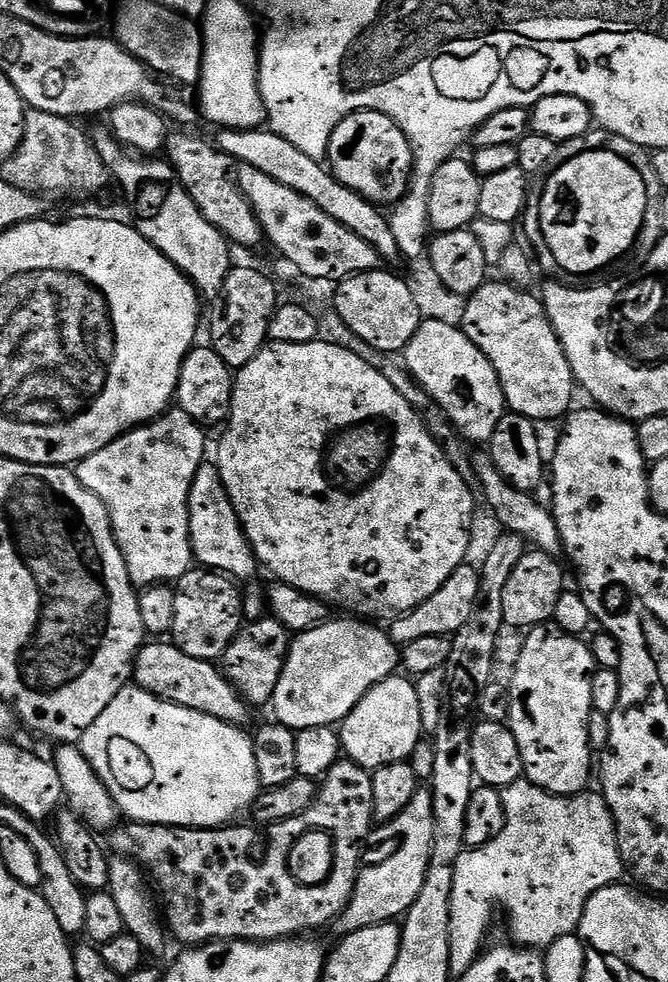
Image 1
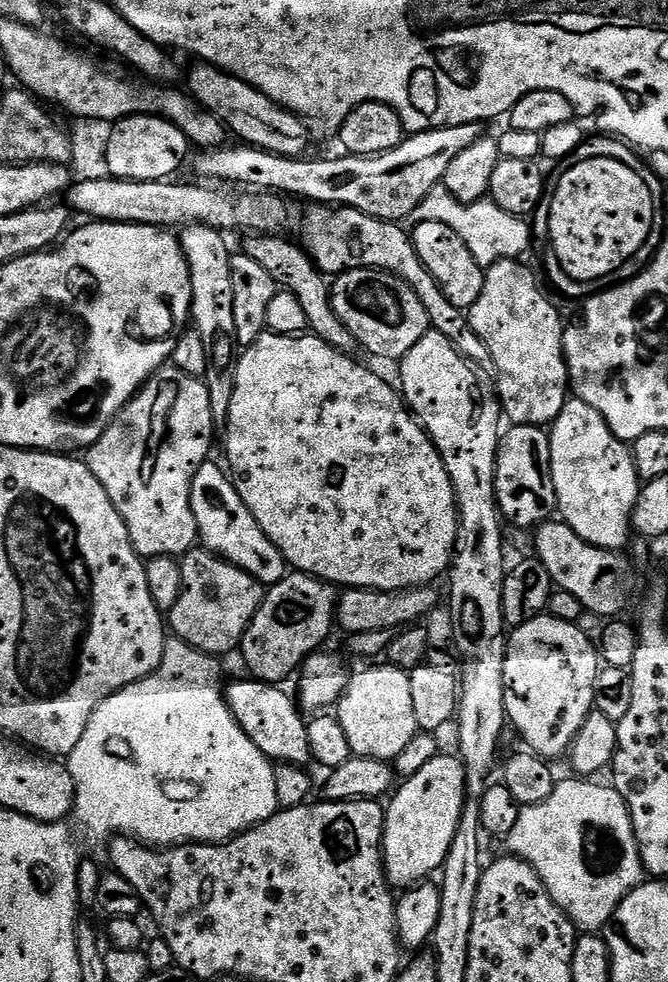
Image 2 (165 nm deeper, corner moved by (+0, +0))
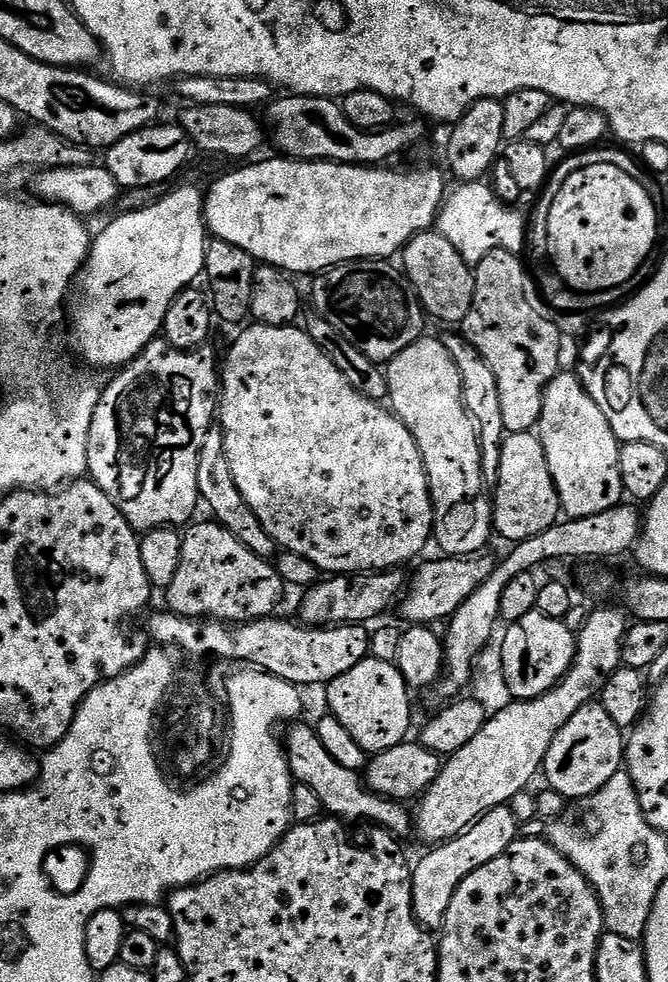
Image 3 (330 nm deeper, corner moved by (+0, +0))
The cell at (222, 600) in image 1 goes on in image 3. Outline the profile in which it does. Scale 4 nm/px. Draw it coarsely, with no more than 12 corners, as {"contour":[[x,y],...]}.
{"contour":[[220,524],[183,533],[166,590],[185,618],[271,617],[275,563]]}

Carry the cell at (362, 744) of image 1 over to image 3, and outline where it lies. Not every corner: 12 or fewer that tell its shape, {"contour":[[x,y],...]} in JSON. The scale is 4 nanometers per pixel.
{"contour":[[364,659],[328,682],[327,711],[364,752],[409,739],[410,687]]}

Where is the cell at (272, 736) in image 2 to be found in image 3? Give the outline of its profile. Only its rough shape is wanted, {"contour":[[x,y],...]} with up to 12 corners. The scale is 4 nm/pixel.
{"contour":[[311,723],[287,729],[293,781],[325,813],[369,820],[397,838],[414,828],[401,801],[371,792],[326,754]]}

